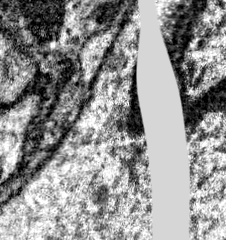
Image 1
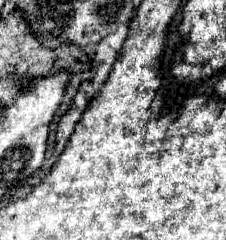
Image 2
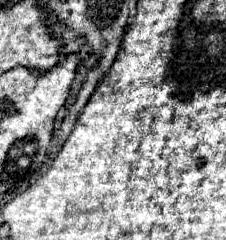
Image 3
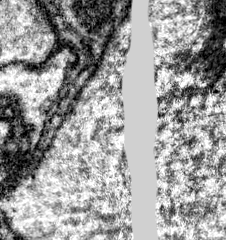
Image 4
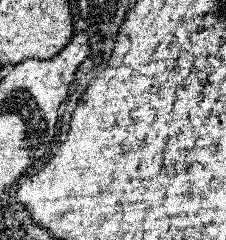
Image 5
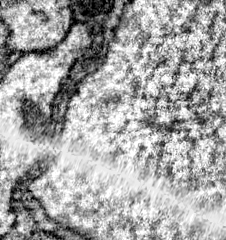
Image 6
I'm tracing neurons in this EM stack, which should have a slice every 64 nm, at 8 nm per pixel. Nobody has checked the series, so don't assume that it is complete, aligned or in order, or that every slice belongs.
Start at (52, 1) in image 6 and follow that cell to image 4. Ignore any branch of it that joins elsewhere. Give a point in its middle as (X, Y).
(13, 29)

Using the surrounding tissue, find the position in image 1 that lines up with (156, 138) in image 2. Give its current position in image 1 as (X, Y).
(139, 140)

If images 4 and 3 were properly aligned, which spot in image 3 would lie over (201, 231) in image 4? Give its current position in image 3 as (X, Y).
(193, 232)

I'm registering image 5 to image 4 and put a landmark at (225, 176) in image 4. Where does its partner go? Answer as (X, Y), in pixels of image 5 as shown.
(213, 177)

